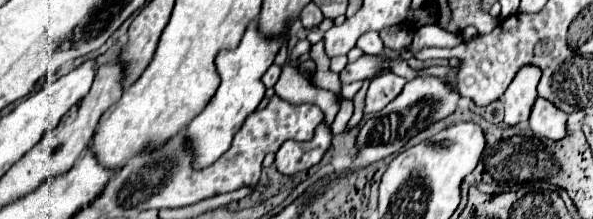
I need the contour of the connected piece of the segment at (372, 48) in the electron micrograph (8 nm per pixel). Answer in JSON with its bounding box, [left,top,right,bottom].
[356,33,384,55]

